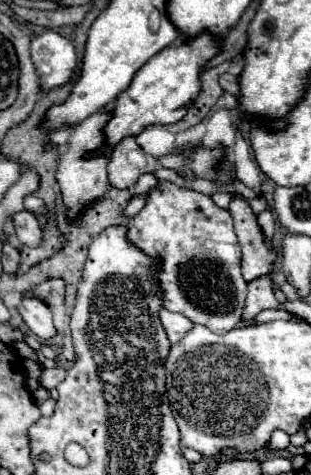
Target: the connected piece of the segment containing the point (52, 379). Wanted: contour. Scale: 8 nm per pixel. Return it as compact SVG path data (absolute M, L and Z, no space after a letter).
M63 367L45 369L45 371L41 373L41 385L43 385L45 389L53 389L53 387L57 387L57 385L65 379L65 375L67 375L67 371L65 371Z

